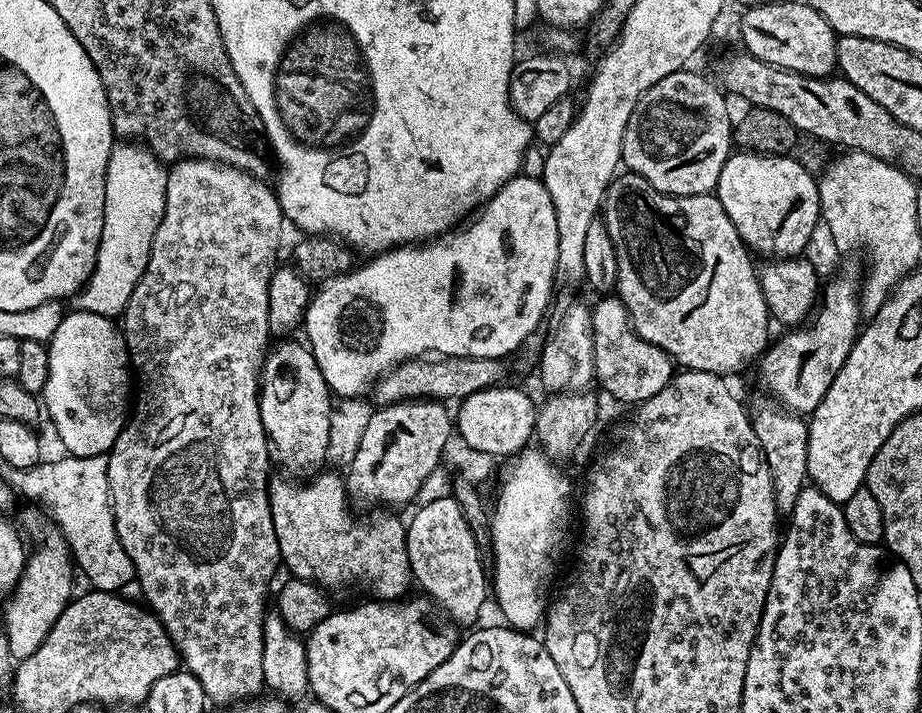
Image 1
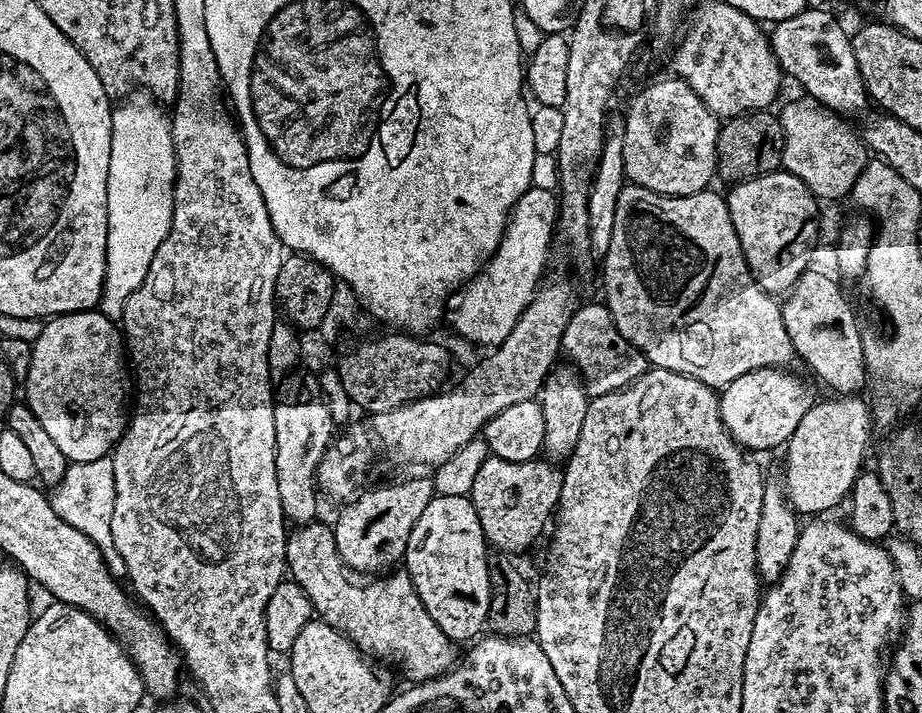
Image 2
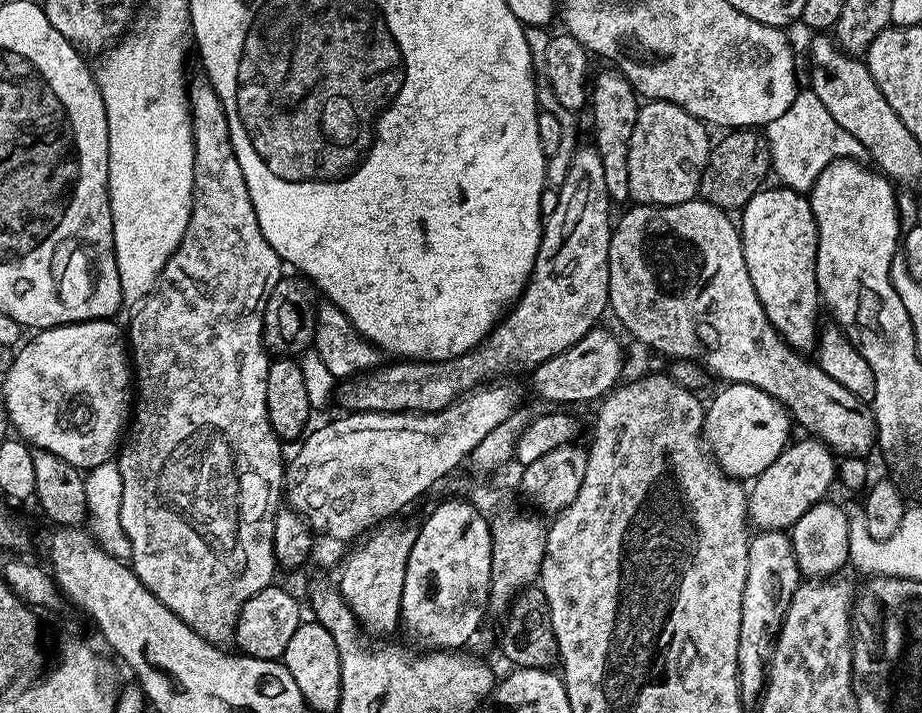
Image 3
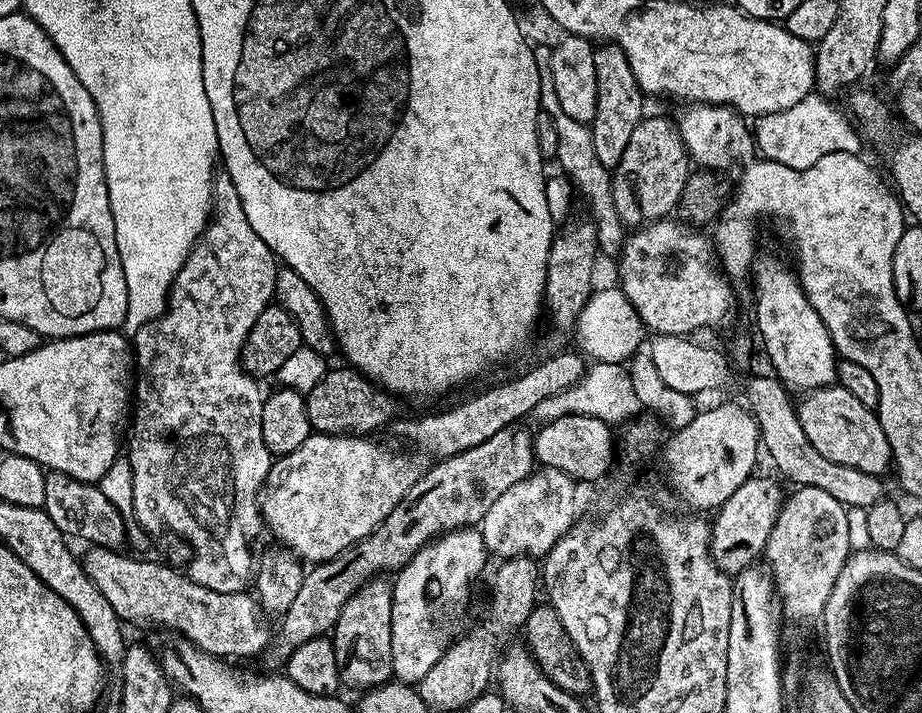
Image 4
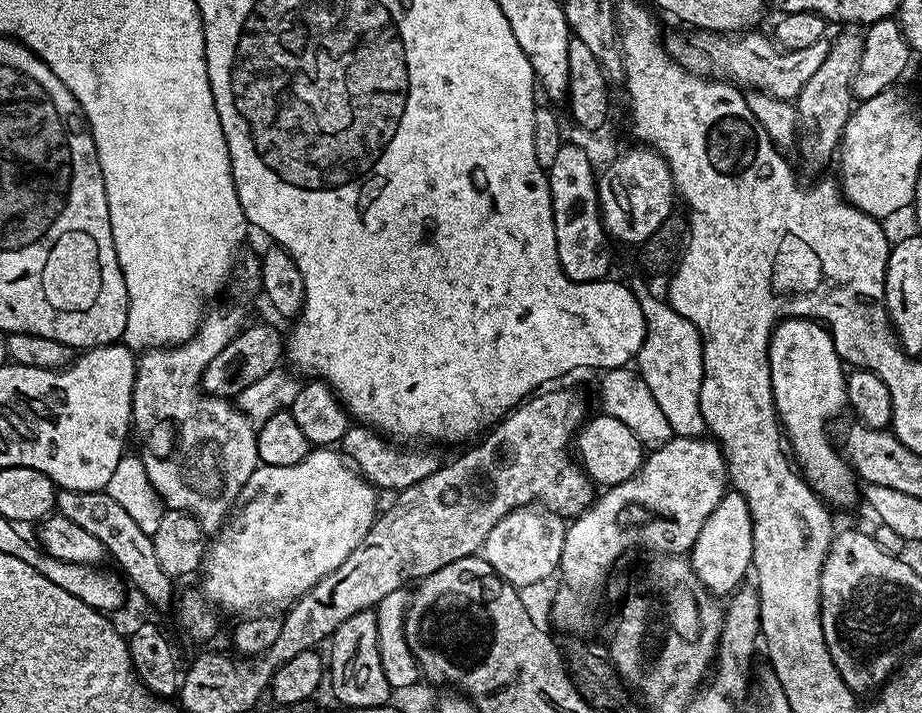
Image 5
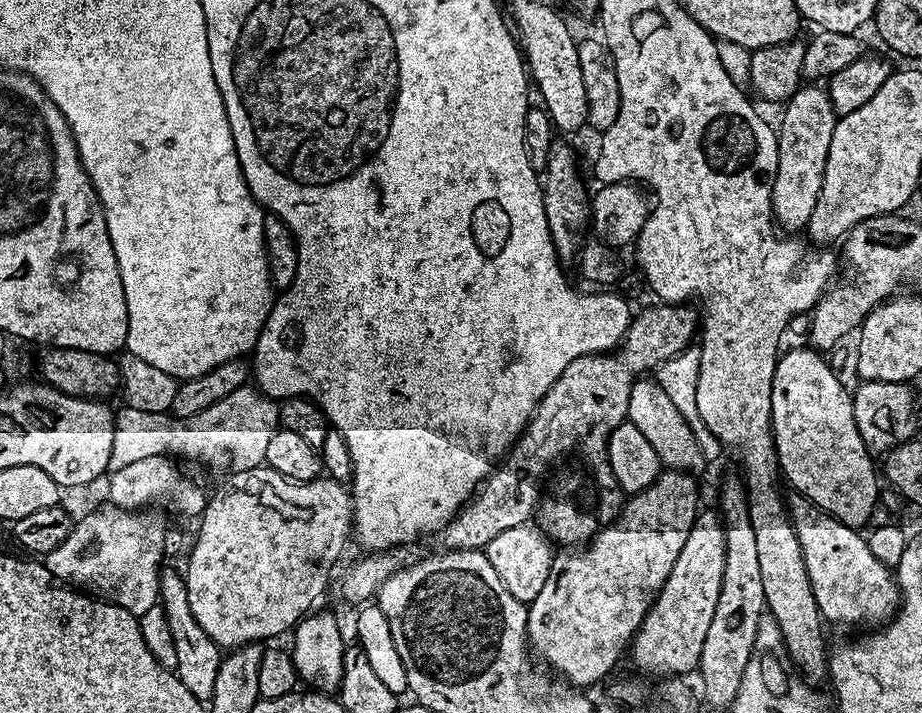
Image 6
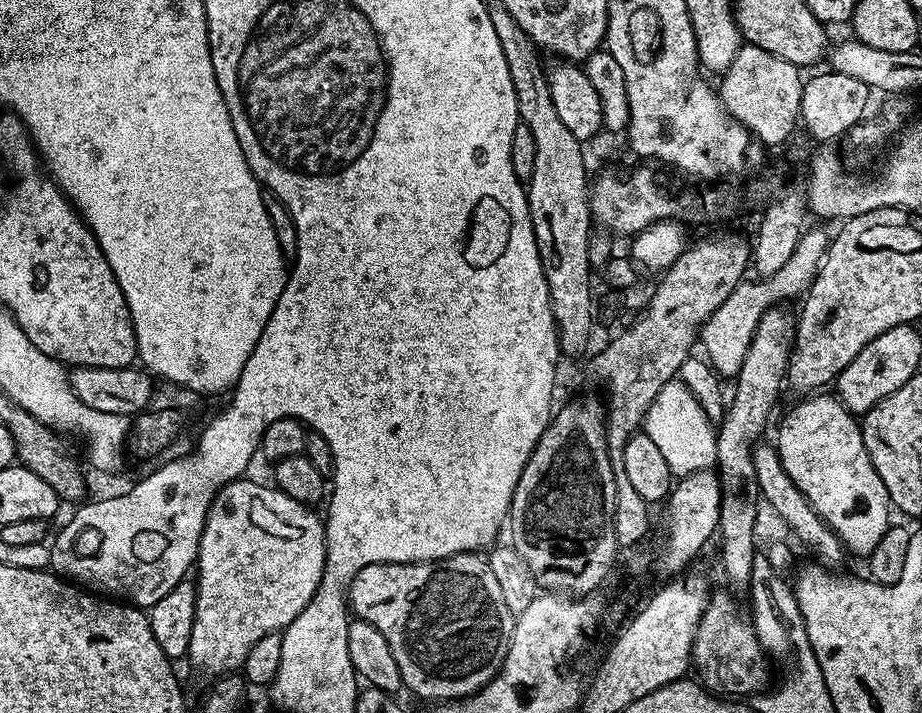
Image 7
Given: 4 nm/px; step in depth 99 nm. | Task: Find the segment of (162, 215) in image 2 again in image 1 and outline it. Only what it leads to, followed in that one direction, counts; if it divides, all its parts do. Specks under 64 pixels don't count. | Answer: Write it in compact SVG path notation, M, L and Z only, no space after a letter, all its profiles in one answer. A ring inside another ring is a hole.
M120 142L113 147L106 170L102 238L94 270L74 300L79 311L109 318L123 313L146 270L152 239L164 217L167 181L168 168L143 143Z

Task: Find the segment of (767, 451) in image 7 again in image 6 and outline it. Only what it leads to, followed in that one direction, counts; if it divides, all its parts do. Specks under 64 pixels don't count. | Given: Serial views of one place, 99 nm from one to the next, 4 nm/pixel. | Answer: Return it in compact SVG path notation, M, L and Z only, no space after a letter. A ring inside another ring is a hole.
M800 493L791 495L787 499L786 510L795 536L800 539L810 590L820 607L821 617L829 625L841 624L844 628L852 628L855 624L880 626L891 621L902 599L893 569L870 554L867 539L857 529L838 522L810 504Z

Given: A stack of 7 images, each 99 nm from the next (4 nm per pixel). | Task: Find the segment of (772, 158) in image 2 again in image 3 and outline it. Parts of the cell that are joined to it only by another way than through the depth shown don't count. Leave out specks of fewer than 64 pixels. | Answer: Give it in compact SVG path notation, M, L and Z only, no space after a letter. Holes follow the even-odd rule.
M751 128L729 131L708 150L708 161L702 170L699 199L710 202L732 214L744 207L751 196L760 191L772 169L771 150L765 133Z

